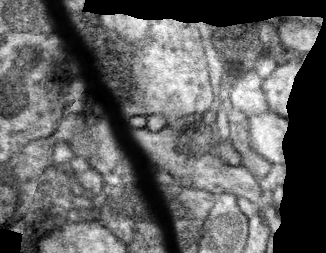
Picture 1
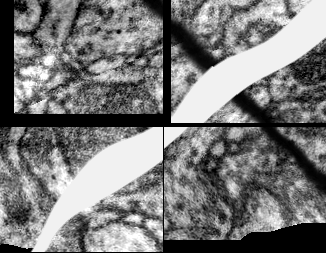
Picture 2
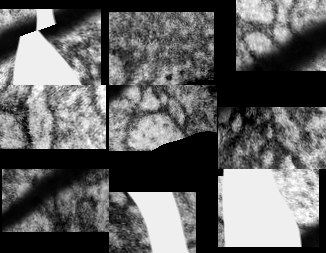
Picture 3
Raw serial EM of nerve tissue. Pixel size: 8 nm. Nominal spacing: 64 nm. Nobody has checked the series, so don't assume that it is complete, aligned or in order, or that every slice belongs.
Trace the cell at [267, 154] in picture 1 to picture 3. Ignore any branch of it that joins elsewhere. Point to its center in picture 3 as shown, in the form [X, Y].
[250, 8]

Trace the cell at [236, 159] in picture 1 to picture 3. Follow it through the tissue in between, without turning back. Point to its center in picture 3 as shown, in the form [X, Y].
[260, 44]

